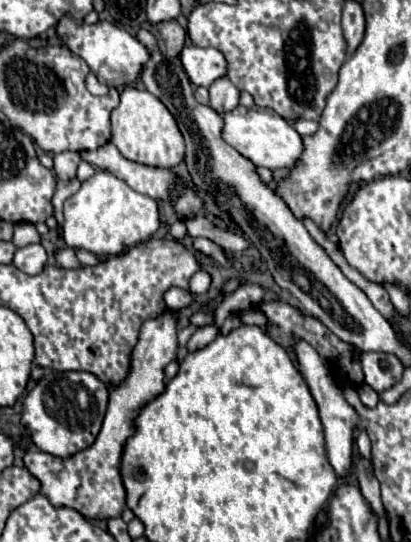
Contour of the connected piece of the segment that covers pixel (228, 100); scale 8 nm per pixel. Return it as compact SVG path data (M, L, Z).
M224 76L224 78L218 78L216 82L212 82L212 86L208 88L210 90L210 106L218 112L218 114L224 114L228 110L234 110L238 106L238 88Z

